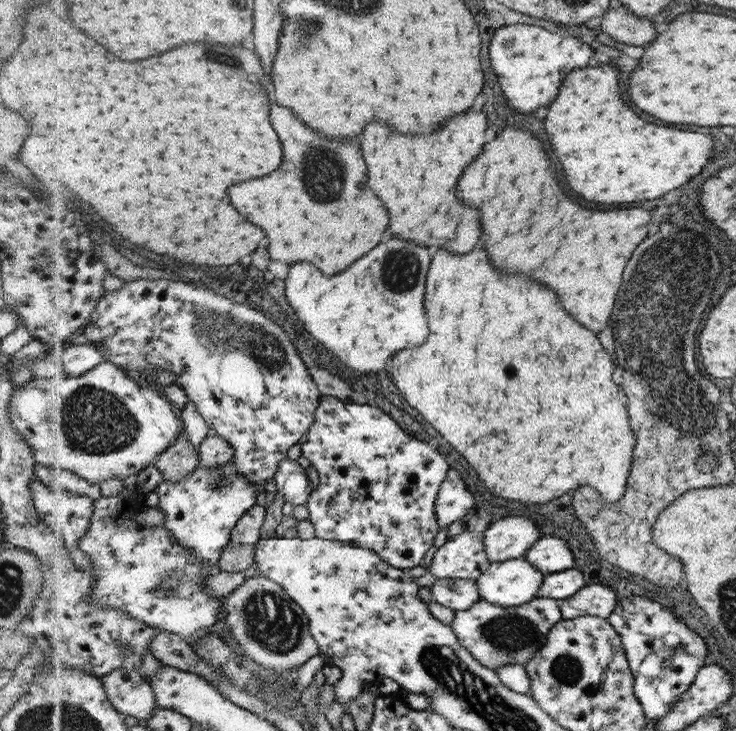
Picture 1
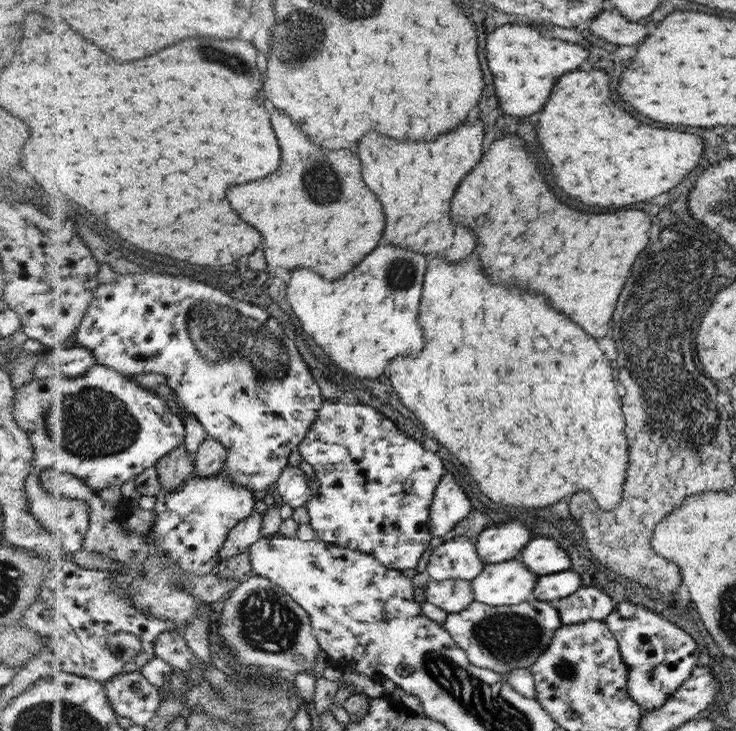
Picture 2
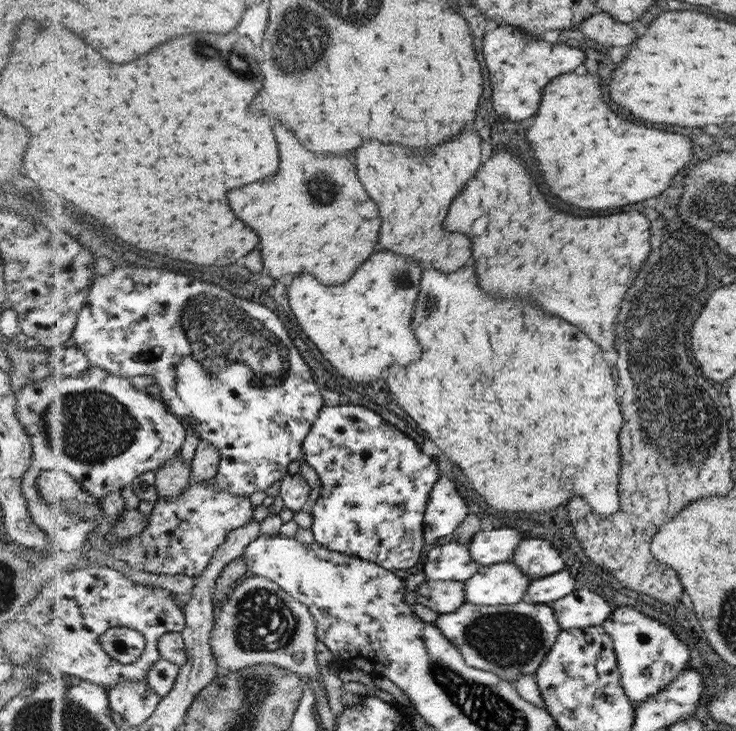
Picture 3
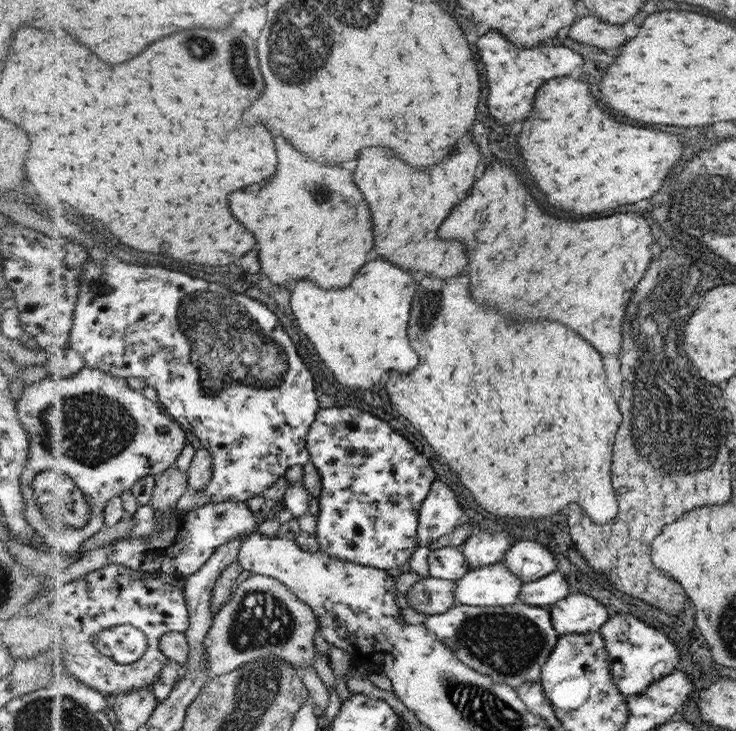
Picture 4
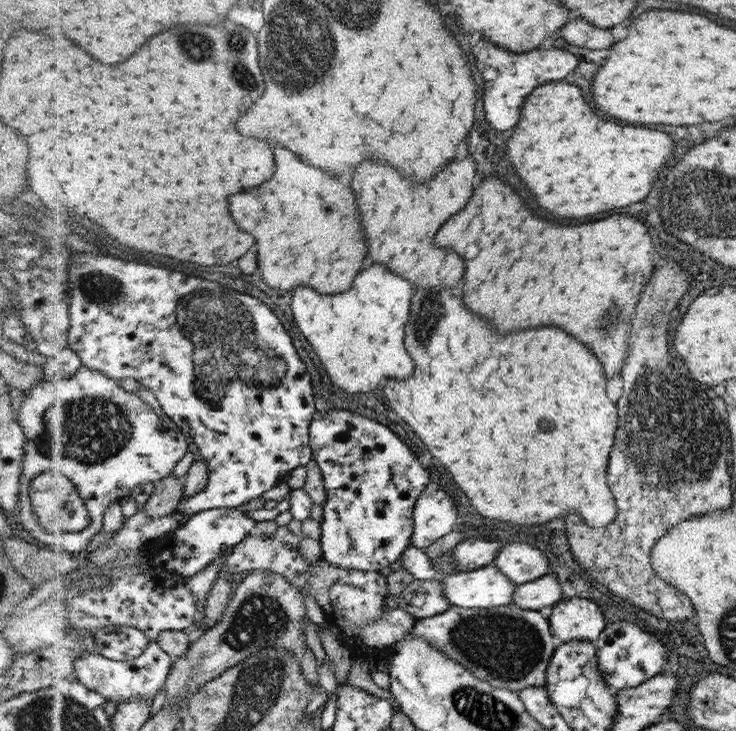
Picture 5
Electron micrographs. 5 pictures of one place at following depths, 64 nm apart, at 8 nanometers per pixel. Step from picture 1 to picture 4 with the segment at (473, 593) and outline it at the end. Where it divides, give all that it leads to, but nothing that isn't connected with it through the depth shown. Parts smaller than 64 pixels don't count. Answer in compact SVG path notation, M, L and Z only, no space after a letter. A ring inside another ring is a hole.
M426 577L418 580L408 591L408 606L419 610L428 616L444 614L457 604L455 596L456 582L448 579L440 579L434 577Z

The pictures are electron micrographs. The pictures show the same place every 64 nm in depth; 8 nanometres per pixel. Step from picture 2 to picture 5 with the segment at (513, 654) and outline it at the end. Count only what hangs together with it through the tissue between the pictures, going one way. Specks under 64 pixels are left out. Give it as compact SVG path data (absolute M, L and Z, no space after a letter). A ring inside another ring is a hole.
M504 605L492 609L467 609L449 606L446 612L417 619L410 630L415 637L424 637L433 647L458 661L480 680L488 681L494 688L509 688L519 691L526 687L544 687L547 684L547 668L554 658L558 643L552 632L551 624L540 611L524 610L516 605Z

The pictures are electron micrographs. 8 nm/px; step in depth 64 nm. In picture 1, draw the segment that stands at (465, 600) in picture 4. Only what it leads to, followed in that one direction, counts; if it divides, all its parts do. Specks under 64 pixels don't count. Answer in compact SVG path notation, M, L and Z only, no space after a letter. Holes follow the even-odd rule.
M524 557L493 562L476 582L481 600L505 607L520 606L538 596L545 579Z

